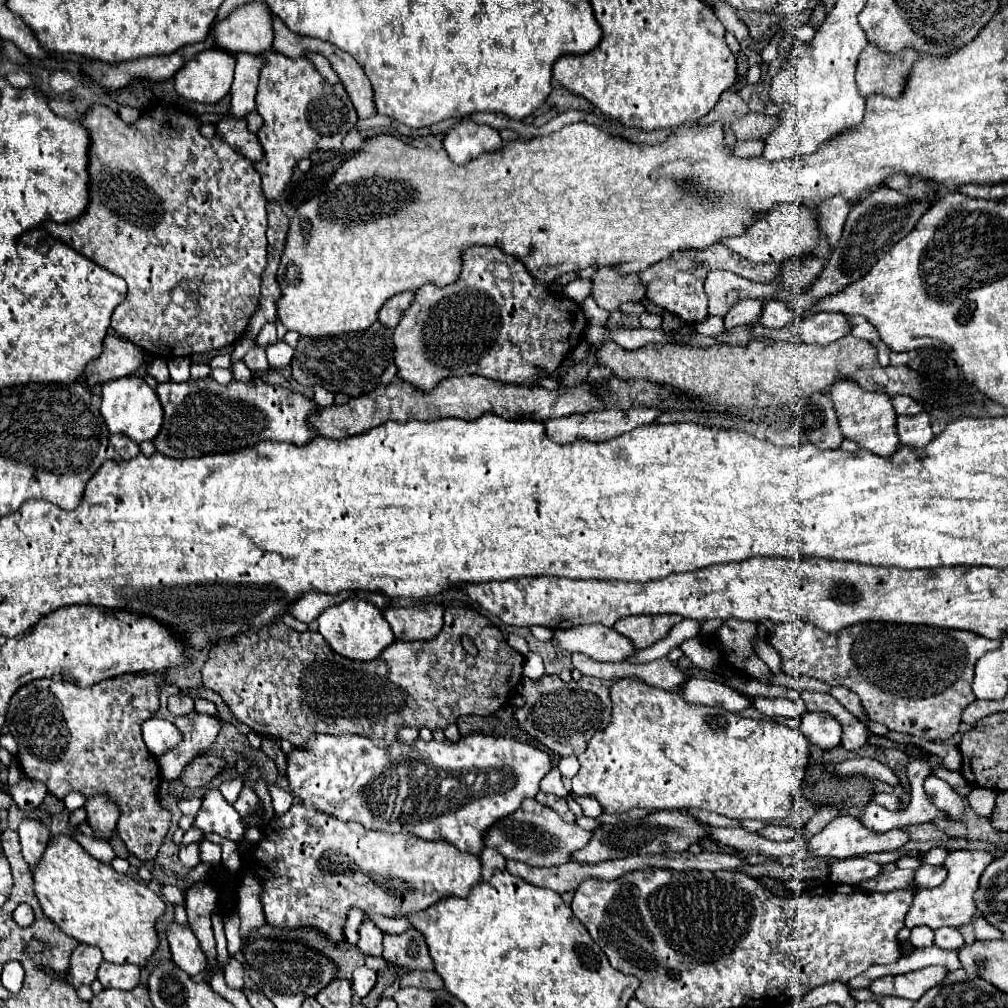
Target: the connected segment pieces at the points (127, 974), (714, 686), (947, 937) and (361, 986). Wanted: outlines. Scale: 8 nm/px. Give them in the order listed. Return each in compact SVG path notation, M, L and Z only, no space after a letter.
M101 962L99 972L97 972L97 980L103 984L103 988L133 990L139 984L139 966Z
M687 678L687 682L679 688L681 698L685 702L695 702L695 704L705 704L705 706L721 706L729 712L741 712L749 706L749 700L735 692L733 688L707 680L707 678Z
M957 928L935 930L935 946L943 950L959 950L963 946L963 936Z
M367 966L355 968L353 970L353 990L355 990L355 994L365 998L369 994L369 990L375 986L375 980L377 980L375 970L371 970Z

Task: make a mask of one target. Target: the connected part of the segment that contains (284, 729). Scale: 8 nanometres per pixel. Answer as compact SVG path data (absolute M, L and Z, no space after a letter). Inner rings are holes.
M447 608L445 610L445 626L441 630L441 634L433 640L417 640L417 642L401 642L401 640L395 640L385 652L381 652L381 656L377 660L371 660L371 662L357 662L357 660L349 660L345 656L339 656L337 652L333 652L329 648L329 644L325 642L325 638L321 638L319 632L313 632L313 630L307 630L307 632L295 632L293 628L285 626L281 620L277 620L273 626L265 628L265 630L259 630L259 632L253 632L249 630L247 634L241 634L233 644L229 642L221 642L219 646L213 646L211 652L209 652L209 660L205 662L205 666L201 668L201 678L203 678L203 686L205 688L211 688L213 692L217 692L223 702L229 706L229 710L237 716L237 720L241 720L243 724L247 724L253 732L261 734L261 736L269 736L269 738L279 738L279 740L289 740L295 748L299 750L305 750L307 746L307 740L311 738L311 734L361 734L361 736L367 736L367 738L373 738L373 740L389 740L389 744L397 738L397 732L399 728L403 726L413 726L413 728L429 728L431 732L441 728L445 730L447 726L455 724L459 716L491 716L493 712L497 712L503 704L507 704L513 694L517 692L519 684L521 684L521 672L523 672L523 662L525 658L521 654L517 654L503 638L503 634L499 632L499 628L487 620L485 616L481 616L479 612L475 610L469 610L469 608ZM467 634L473 642L477 642L477 650L479 654L473 658L469 656L463 646L461 646L461 636Z

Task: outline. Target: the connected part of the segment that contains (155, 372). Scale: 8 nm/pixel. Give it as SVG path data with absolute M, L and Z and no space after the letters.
M155 358L153 364L147 366L147 374L151 374L157 382L167 382L169 380L169 370L167 370L167 362L163 358Z

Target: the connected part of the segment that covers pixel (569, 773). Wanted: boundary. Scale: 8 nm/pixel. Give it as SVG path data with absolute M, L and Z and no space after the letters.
M571 756L571 758L561 758L559 764L557 764L557 770L561 772L563 778L573 778L573 776L577 774L577 770L579 770L579 762L577 762L575 756Z

